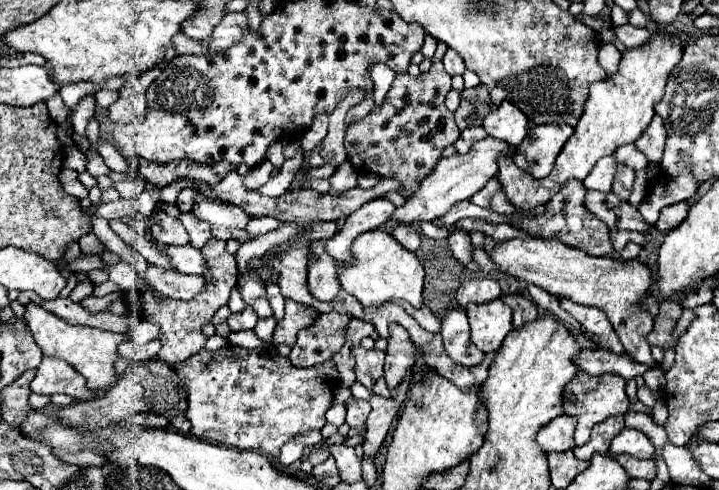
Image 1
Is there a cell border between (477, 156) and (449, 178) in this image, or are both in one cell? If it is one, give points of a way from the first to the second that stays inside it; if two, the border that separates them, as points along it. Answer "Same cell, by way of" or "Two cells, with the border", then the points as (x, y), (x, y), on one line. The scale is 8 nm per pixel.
Same cell, by way of (467, 172)

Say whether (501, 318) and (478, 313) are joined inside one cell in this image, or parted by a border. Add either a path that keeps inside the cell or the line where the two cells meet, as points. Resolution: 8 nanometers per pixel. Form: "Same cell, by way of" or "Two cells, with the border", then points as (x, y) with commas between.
Same cell, by way of (481, 315)

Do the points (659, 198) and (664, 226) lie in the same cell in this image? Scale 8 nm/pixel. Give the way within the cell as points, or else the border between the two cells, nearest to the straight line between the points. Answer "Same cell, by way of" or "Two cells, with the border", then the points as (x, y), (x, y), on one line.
Two cells, with the border (655, 227), (655, 224), (659, 219), (660, 213), (662, 213), (662, 209), (666, 209), (667, 206), (675, 205), (677, 204), (677, 202), (688, 201)

